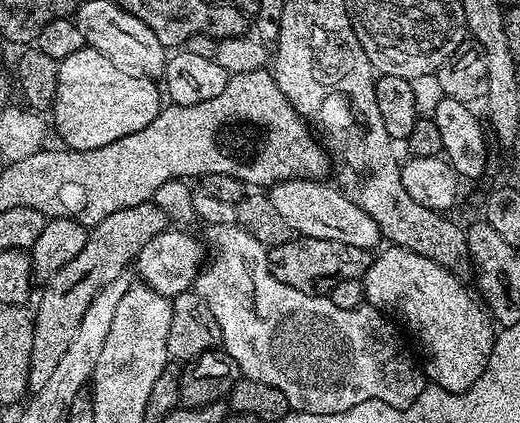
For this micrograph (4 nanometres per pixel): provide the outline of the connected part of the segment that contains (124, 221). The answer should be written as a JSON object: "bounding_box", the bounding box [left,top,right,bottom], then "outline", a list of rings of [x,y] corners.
{"bounding_box":[27,202,167,393],"outline":[[[152,202],[116,210],[116,214],[108,214],[108,218],[89,229],[84,250],[80,250],[80,254],[76,254],[66,266],[60,266],[60,270],[56,270],[56,274],[52,274],[41,285],[42,297],[38,300],[38,309],[34,308],[32,312],[34,329],[30,368],[27,370],[31,393],[44,390],[44,382],[52,378],[52,370],[66,353],[94,295],[110,280],[121,277],[126,272],[126,263],[129,265],[142,247],[167,228],[164,210],[160,210]]]}

